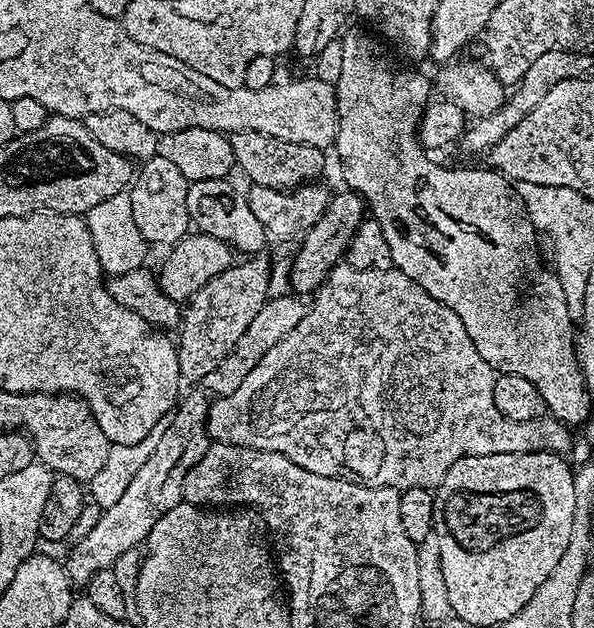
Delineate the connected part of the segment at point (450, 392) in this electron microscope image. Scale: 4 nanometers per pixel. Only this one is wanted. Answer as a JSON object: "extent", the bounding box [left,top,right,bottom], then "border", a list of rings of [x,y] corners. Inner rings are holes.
{"extent":[206,261,571,489],"border":[[[345,261],[338,264],[326,274],[326,280],[318,288],[309,304],[304,321],[284,337],[240,381],[235,391],[215,398],[210,405],[210,415],[206,418],[206,434],[215,443],[240,445],[252,449],[264,449],[272,453],[280,453],[300,465],[300,469],[308,469],[308,473],[320,473],[320,477],[336,477],[349,483],[359,483],[365,487],[428,487],[436,489],[444,481],[448,469],[456,465],[464,457],[484,457],[492,453],[532,453],[533,451],[550,451],[553,455],[565,456],[570,447],[571,428],[567,424],[555,419],[547,413],[536,417],[532,421],[508,421],[496,409],[494,400],[494,380],[496,372],[493,367],[476,353],[476,345],[472,345],[472,337],[468,337],[468,329],[464,329],[464,321],[448,309],[448,305],[440,305],[436,297],[424,293],[416,281],[397,269],[385,271],[384,269],[352,269]]]}

